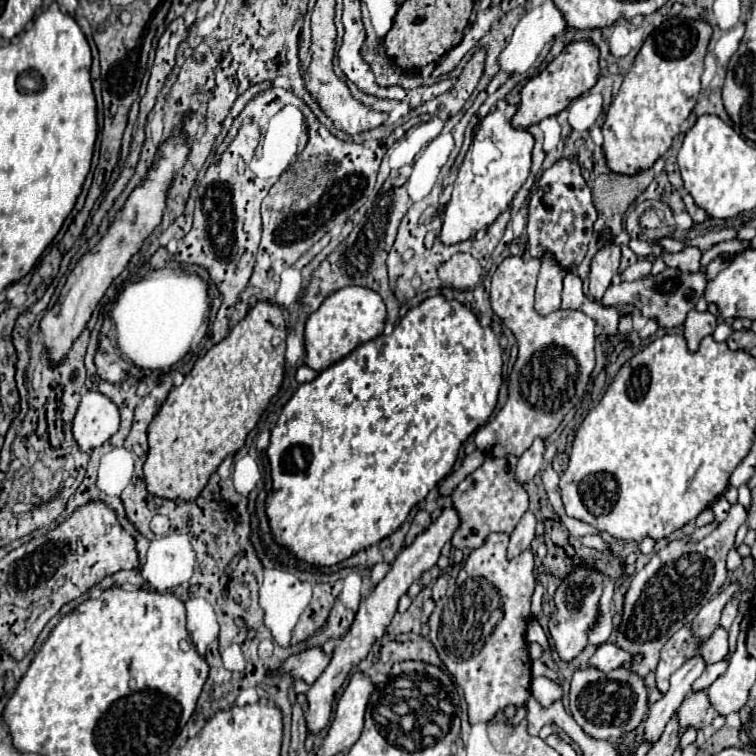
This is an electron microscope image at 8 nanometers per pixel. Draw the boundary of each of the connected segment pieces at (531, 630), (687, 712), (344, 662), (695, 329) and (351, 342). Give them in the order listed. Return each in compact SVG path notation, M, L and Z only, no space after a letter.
M532 618L532 620L530 620L530 626L526 628L526 640L528 640L528 642L538 642L538 644L542 644L542 646L548 650L548 638L546 638L546 634L544 634L544 630L542 630L542 626L538 624L536 618Z
M692 690L690 696L686 696L686 700L682 700L680 708L678 708L678 726L680 726L680 736L688 730L688 728L706 728L712 724L712 720L716 718L716 710L712 708L706 690Z
M444 508L442 516L436 522L432 522L426 532L418 534L416 540L408 548L402 548L402 552L396 556L396 560L394 560L390 572L386 574L386 578L380 580L376 584L376 588L370 592L370 596L364 600L364 604L360 606L360 610L358 610L358 614L356 614L350 630L338 640L338 644L334 648L334 654L330 658L328 668L318 676L318 680L310 686L310 690L306 694L308 706L310 706L308 714L306 714L306 724L308 724L310 732L320 732L320 730L324 730L328 726L336 690L344 684L344 680L348 678L348 674L352 672L352 668L356 668L368 656L368 652L374 646L374 640L378 640L378 638L384 636L386 626L390 624L392 616L396 614L398 598L402 594L406 594L406 590L410 588L410 584L416 582L424 570L430 570L438 562L442 546L452 538L452 534L458 528L458 524L460 524L460 520L458 520L456 510L454 508Z
M690 310L684 322L684 338L688 342L688 350L696 352L702 338L716 330L716 318L710 312Z
M350 286L330 294L320 304L318 312L314 312L306 322L306 364L316 372L326 370L330 364L338 362L344 354L348 354L356 344L380 336L384 330L386 316L387 310L382 298L370 288Z

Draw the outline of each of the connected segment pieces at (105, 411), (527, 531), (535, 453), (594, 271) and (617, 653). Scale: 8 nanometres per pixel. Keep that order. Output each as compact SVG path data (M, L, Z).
M86 392L72 420L72 434L82 452L102 446L120 426L120 412L100 392Z
M528 510L522 520L518 522L518 526L514 528L512 536L510 536L510 548L508 548L508 556L514 558L518 556L522 550L526 550L532 542L532 538L536 536L536 516Z
M536 438L534 444L518 460L518 466L516 466L516 478L518 478L518 482L524 484L524 482L532 480L534 474L544 468L542 456L544 456L544 440Z
M610 244L596 252L590 264L590 296L594 300L600 300L606 288L612 282L612 276L618 274L620 264L620 246Z
M606 642L606 644L600 644L598 650L592 654L590 666L608 672L608 670L614 670L620 666L628 666L632 660L634 658L630 654L626 654L622 648L618 648L612 642Z

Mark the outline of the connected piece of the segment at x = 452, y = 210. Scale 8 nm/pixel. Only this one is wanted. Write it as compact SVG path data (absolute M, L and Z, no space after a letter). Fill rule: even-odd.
M508 106L506 110L494 110L484 116L476 126L472 146L464 156L458 178L454 180L452 196L442 214L442 230L438 238L444 244L464 242L490 226L510 206L512 198L526 182L530 174L534 138L528 130L512 128L510 120L514 112L516 106Z

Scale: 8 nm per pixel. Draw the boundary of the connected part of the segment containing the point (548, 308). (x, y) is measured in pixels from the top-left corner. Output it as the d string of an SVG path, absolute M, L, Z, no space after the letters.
M550 256L542 258L542 268L538 274L538 288L536 288L536 312L548 316L560 310L560 296L562 296L562 280L566 270L560 268Z

